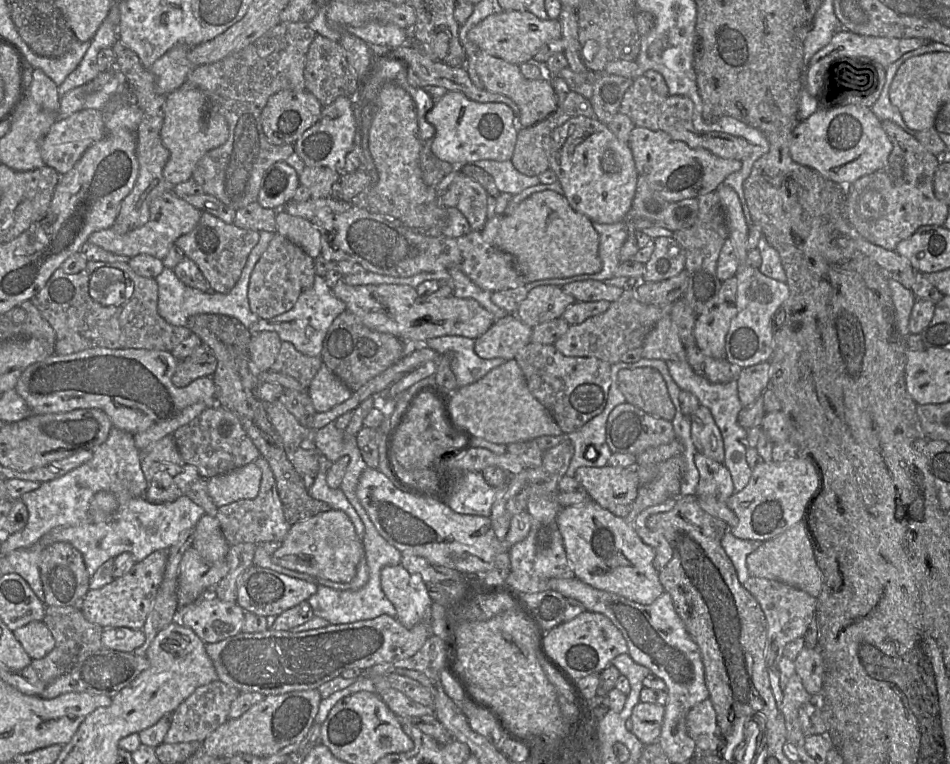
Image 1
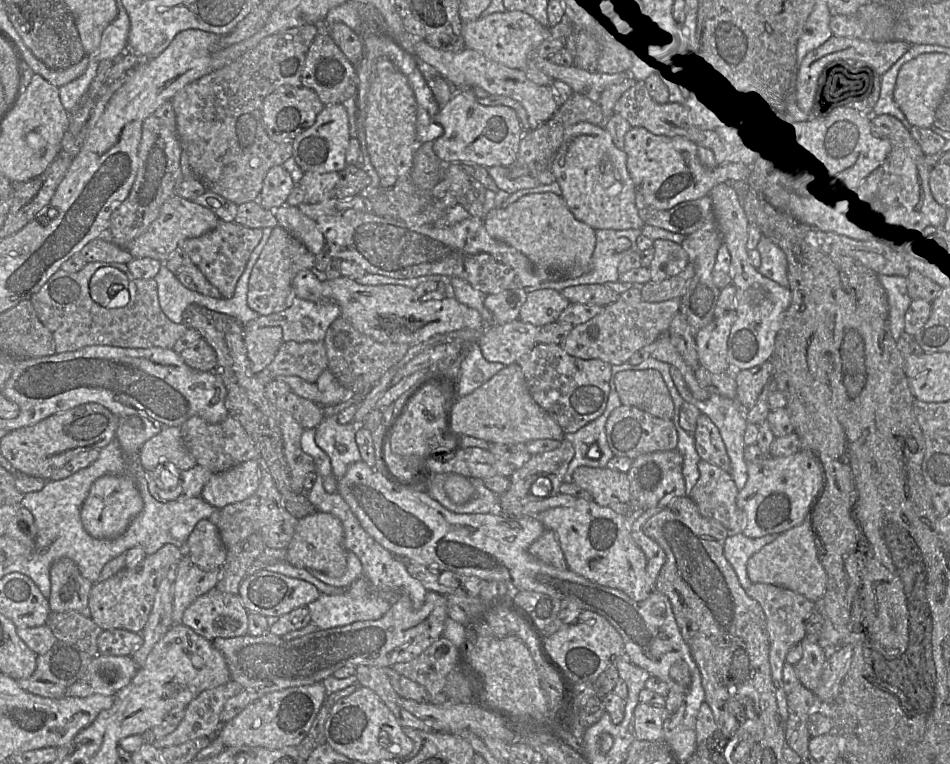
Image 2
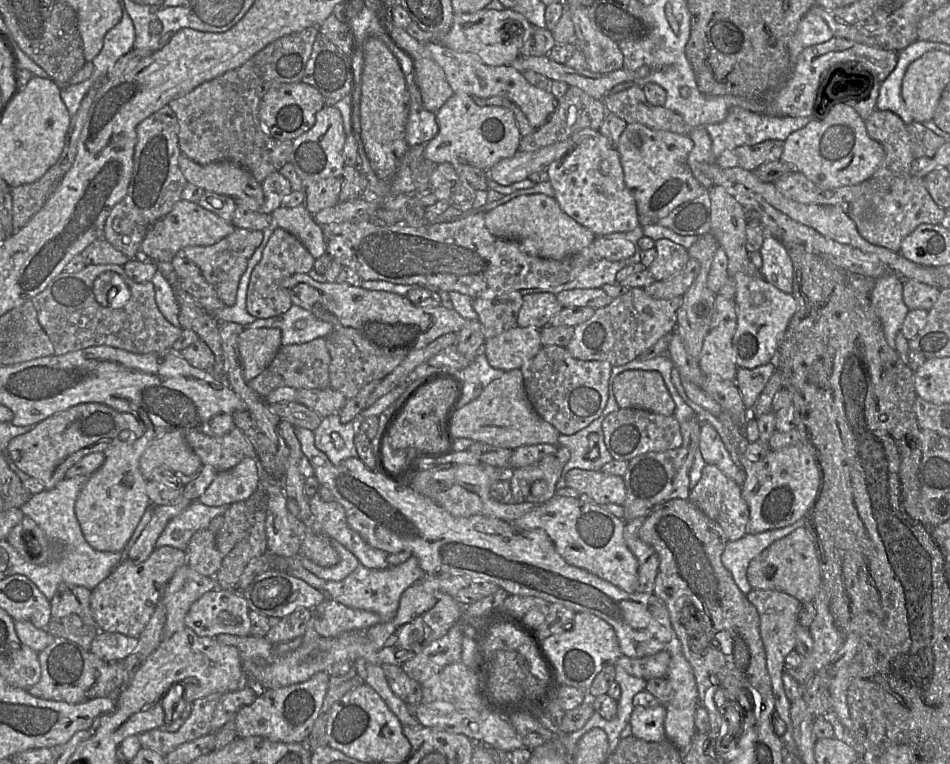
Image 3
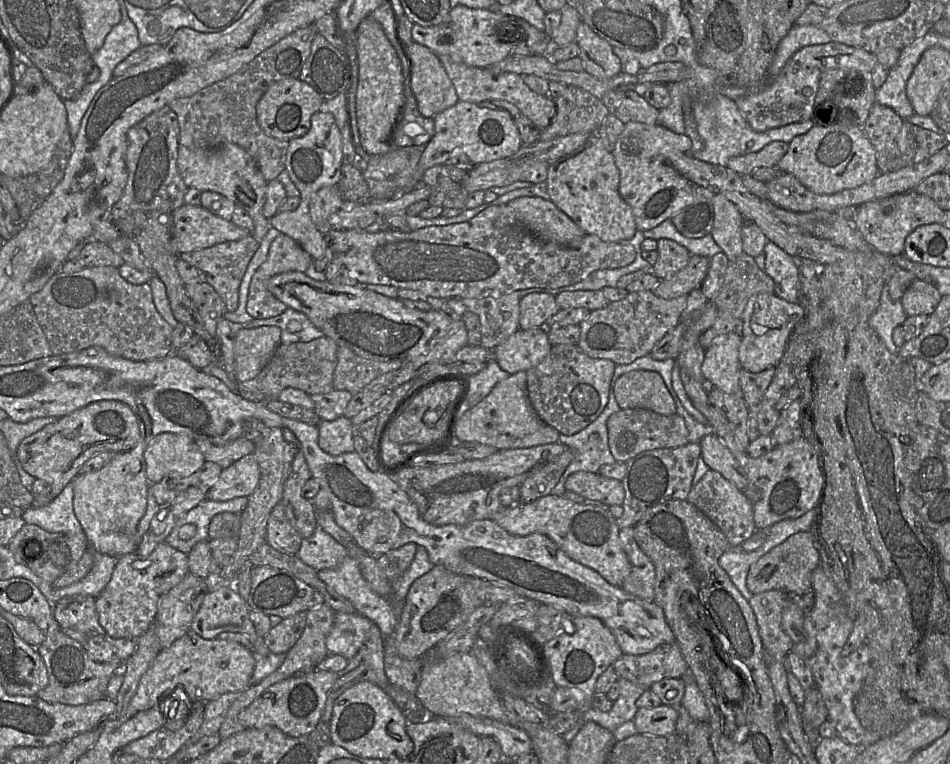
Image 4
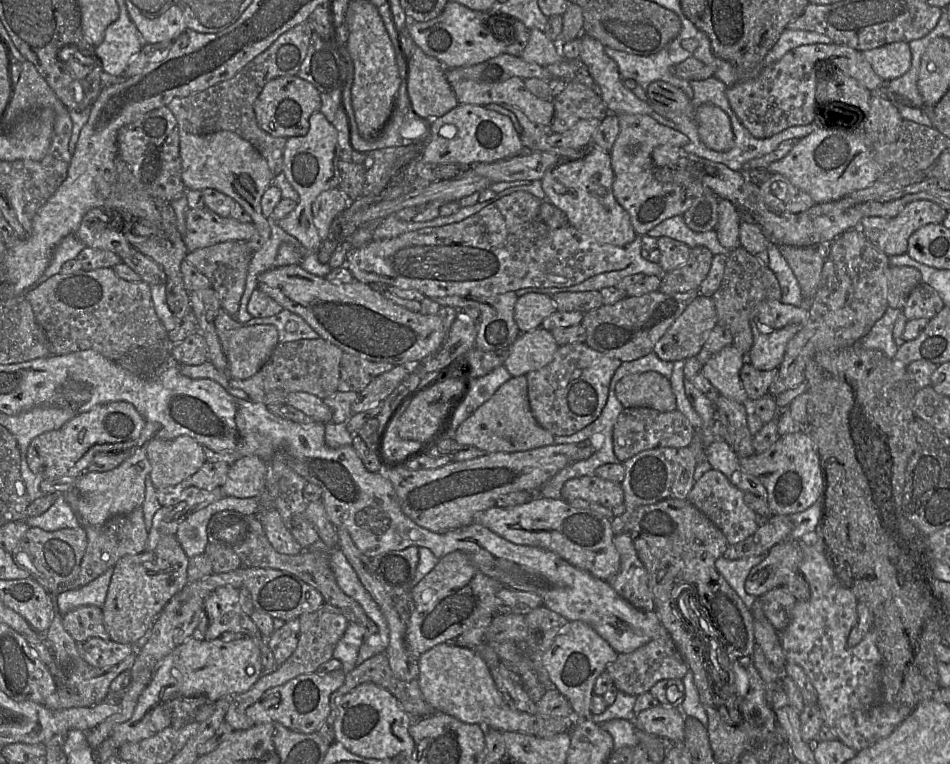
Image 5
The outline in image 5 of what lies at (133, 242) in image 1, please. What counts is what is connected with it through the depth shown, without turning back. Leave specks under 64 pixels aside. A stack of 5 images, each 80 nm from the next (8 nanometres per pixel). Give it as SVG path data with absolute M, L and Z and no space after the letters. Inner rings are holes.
M207 207L189 209L185 219L183 242L188 252L227 241L248 241L255 233L252 222L224 218Z

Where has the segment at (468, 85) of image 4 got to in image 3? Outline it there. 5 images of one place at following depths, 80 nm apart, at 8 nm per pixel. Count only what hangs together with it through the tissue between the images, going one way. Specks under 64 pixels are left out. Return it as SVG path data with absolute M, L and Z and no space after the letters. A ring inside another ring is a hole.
M438 42L424 45L431 58L443 69L454 93L465 93L483 99L506 97L521 109L535 129L543 125L556 108L557 99L550 91L533 86L521 72L510 65L489 66L473 53L458 52Z

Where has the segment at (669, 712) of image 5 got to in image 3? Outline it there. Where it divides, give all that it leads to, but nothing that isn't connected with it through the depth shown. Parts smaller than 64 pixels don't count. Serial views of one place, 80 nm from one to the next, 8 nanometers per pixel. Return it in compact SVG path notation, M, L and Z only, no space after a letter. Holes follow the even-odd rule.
M663 704L656 707L635 706L630 718L632 735L647 742L660 742L666 739L666 714L667 710Z

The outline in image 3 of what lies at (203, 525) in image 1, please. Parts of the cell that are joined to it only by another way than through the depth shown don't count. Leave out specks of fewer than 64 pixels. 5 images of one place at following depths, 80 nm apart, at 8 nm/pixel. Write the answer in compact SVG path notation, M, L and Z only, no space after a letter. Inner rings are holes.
M209 529L198 530L191 536L185 554L187 564L207 577L215 577L224 558L216 547L215 534Z

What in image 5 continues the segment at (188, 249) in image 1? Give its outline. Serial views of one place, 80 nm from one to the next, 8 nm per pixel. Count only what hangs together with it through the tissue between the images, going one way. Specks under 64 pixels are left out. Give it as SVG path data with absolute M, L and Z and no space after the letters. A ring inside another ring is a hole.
M227 241L188 252L184 260L210 280L222 309L231 317L235 317L240 307L247 270L253 254L254 251L248 246L247 241Z

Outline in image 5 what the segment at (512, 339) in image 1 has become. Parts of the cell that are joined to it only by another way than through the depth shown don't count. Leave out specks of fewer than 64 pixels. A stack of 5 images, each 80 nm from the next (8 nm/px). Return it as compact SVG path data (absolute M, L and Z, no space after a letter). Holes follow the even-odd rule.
M539 327L518 336L508 348L503 366L512 377L526 375L548 365L558 348L551 332Z

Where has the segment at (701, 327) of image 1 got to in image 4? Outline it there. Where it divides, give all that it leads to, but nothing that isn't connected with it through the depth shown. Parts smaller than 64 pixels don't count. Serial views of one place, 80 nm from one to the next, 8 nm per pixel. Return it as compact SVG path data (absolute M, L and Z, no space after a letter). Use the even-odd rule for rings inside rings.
M738 333L717 337L705 349L702 373L709 387L718 388L729 394L741 394Z

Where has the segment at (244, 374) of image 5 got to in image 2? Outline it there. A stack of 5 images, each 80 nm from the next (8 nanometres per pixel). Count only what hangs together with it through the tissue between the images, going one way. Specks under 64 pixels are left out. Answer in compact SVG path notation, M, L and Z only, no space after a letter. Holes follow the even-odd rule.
M262 327L245 330L244 344L252 371L255 374L263 371L275 358L282 343L281 327Z

